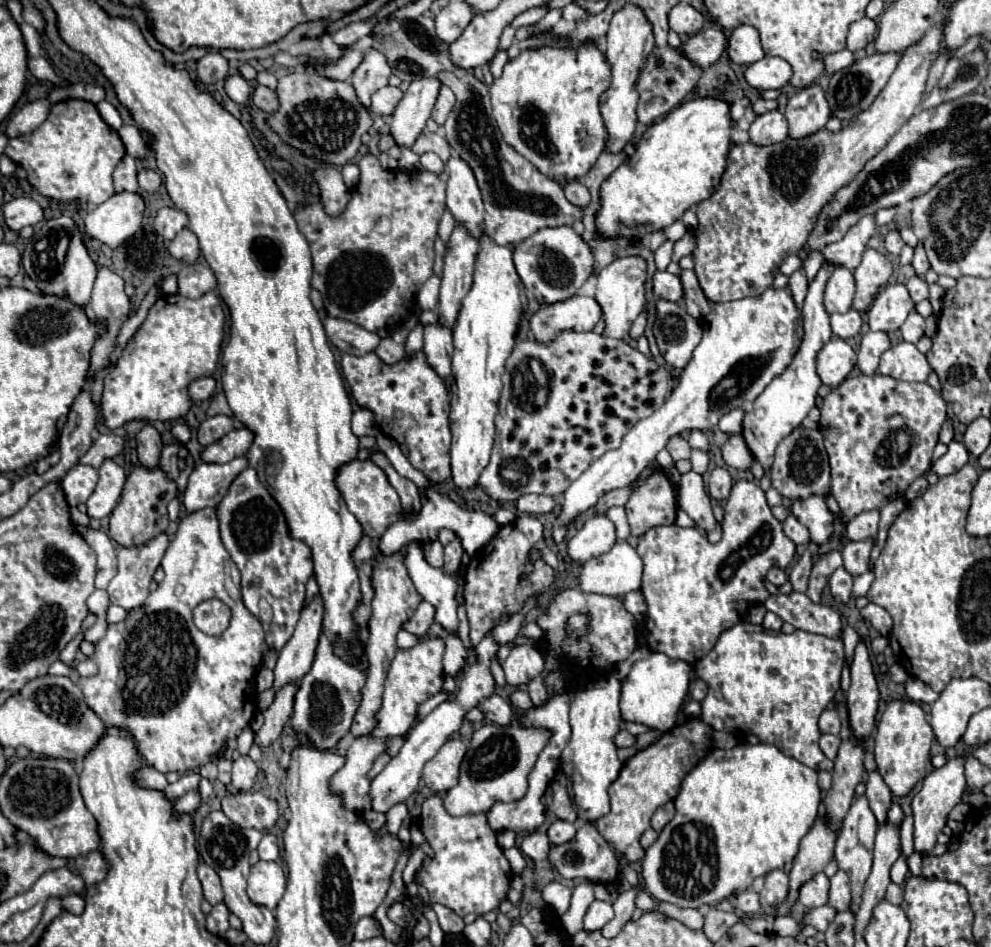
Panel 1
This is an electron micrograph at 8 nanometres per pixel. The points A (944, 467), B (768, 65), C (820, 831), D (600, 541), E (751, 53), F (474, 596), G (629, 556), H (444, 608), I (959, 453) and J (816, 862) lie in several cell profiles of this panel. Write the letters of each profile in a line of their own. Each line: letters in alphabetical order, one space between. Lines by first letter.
A I
B
C J
D
E
F
G
H

